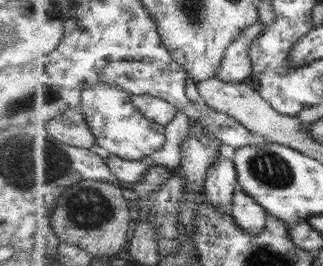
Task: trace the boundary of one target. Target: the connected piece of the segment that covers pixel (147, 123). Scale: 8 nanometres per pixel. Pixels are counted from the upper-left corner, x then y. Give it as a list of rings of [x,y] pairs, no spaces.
[[[101,82],[100,85],[89,86],[83,91],[81,108],[92,129],[92,135],[97,138],[97,144],[109,155],[145,163],[166,144],[166,128],[140,113],[132,103],[130,92],[118,85]]]

